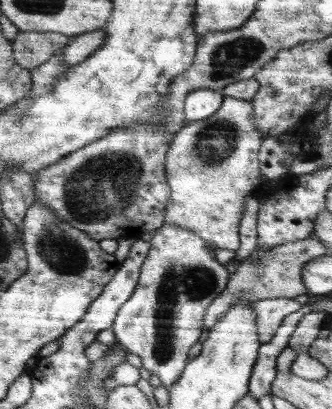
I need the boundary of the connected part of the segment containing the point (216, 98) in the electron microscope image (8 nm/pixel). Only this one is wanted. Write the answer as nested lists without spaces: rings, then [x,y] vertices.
[[[199,89],[191,92],[185,100],[185,124],[202,121],[218,112],[222,105],[223,94],[220,91]]]

